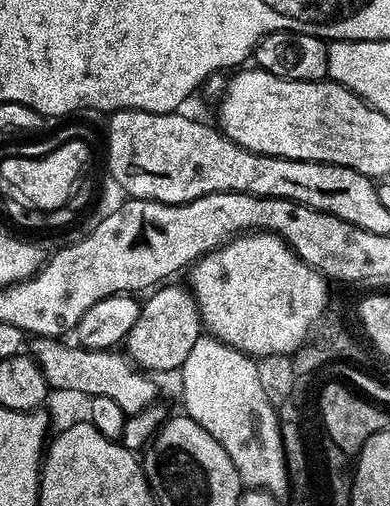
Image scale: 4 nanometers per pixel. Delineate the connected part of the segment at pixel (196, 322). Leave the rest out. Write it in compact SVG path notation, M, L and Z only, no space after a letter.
M165 283L154 288L144 298L139 319L135 319L135 327L126 335L123 342L124 352L138 369L150 374L169 373L180 370L181 364L191 355L191 347L203 335L201 316L193 294L184 284Z

